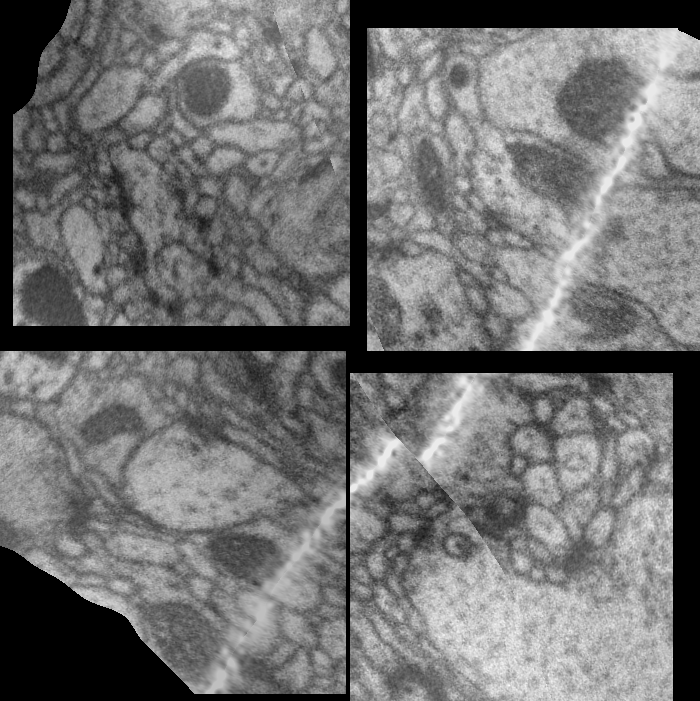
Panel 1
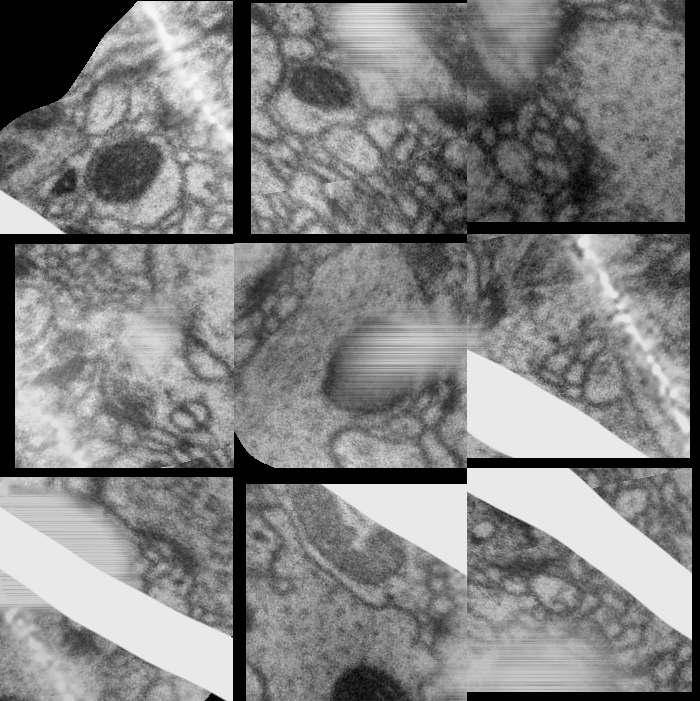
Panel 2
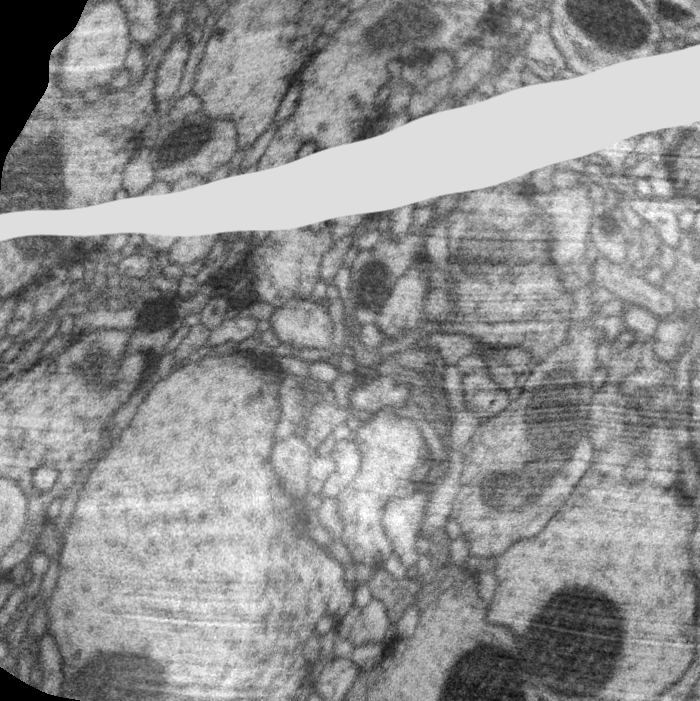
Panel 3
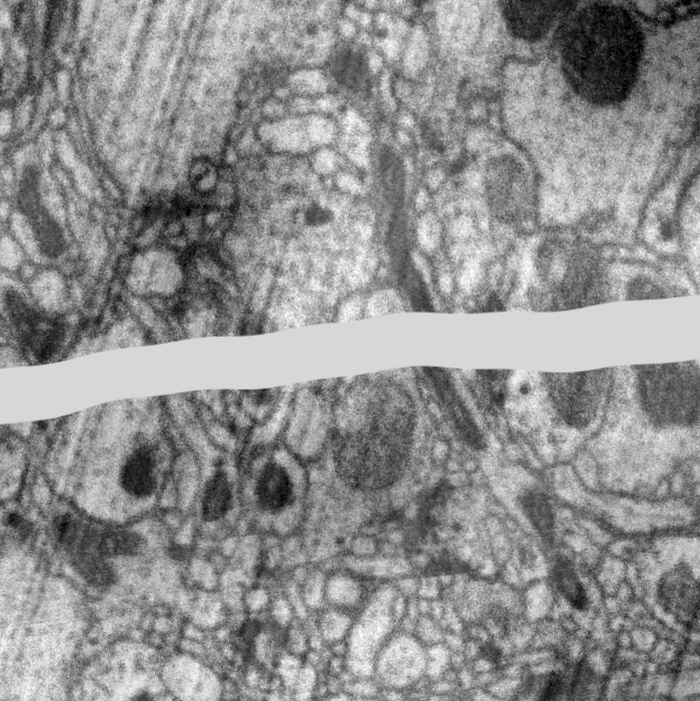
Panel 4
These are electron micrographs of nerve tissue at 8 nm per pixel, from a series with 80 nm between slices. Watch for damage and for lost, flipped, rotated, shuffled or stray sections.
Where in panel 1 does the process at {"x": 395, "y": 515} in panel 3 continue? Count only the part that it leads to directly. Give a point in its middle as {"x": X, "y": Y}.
{"x": 577, "y": 460}

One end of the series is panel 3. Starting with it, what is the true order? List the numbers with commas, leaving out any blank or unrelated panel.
3, 2, 1, 4

